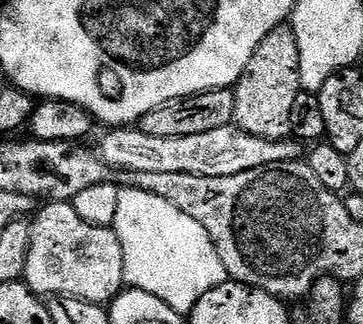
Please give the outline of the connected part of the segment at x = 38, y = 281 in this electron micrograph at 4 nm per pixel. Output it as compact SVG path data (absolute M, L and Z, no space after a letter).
M47 201L34 214L31 221L31 238L29 239L29 259L25 263L23 281L37 295L52 297L76 297L94 305L106 306L115 300L125 288L123 272L125 259L121 239L114 228L97 227L93 223L85 223L81 215L77 215L74 204L69 201Z

